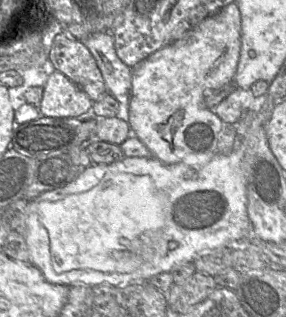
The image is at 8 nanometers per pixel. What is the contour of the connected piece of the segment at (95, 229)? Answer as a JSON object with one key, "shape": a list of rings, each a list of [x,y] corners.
{"shape":[[[236,134],[233,149],[229,154],[217,153],[205,164],[186,164],[184,162],[165,164],[153,156],[123,157],[110,165],[91,164],[83,169],[70,183],[52,191],[44,192],[30,201],[27,207],[26,226],[29,262],[40,269],[49,283],[68,287],[80,283],[88,285],[106,283],[115,286],[126,286],[134,282],[149,281],[159,273],[170,272],[178,264],[194,261],[202,251],[215,249],[230,242],[242,242],[246,238],[251,223],[247,212],[242,136]]]}

